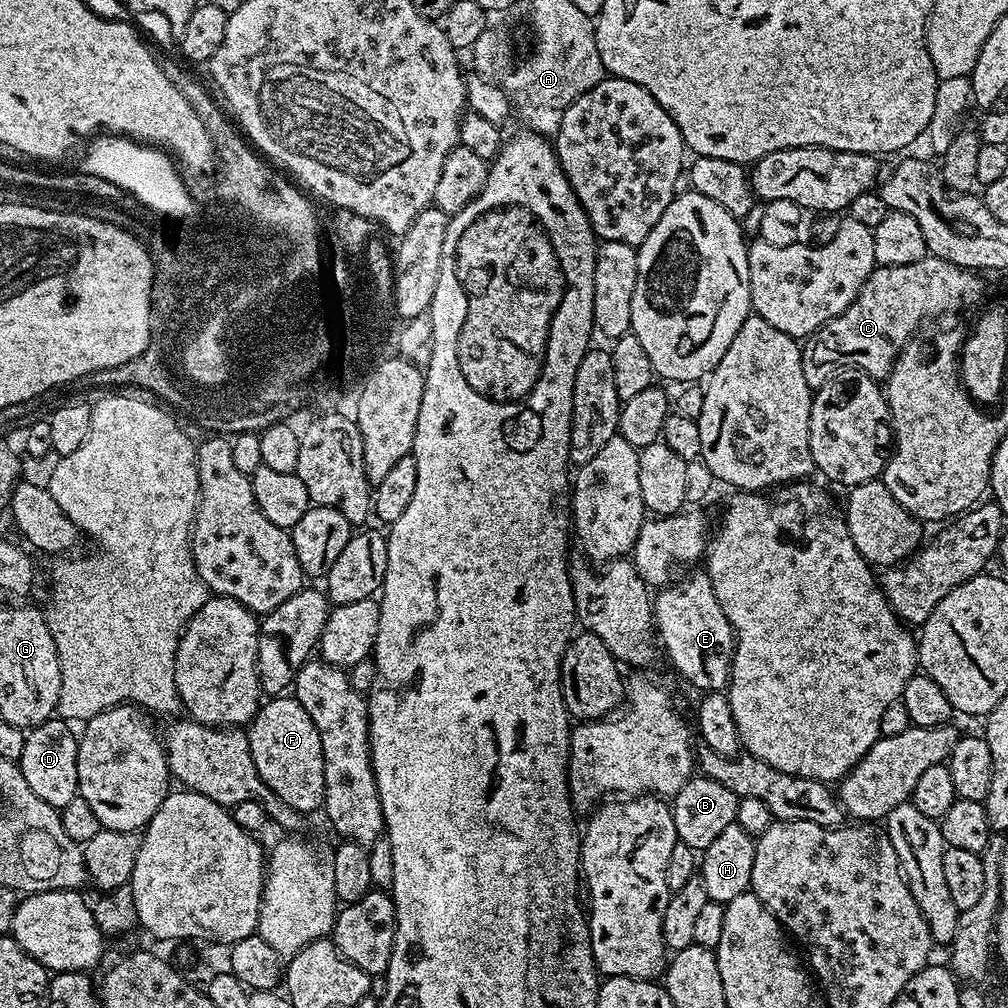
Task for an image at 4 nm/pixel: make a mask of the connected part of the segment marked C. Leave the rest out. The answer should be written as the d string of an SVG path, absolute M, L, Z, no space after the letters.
M931 254L923 256L918 262L910 262L910 266L873 268L864 285L858 290L854 302L850 302L850 306L846 306L846 310L842 310L842 314L830 318L830 322L826 322L821 328L814 330L803 341L800 352L806 382L809 383L812 390L821 388L830 378L828 368L832 368L831 370L856 368L877 382L887 381L898 354L921 325L931 321L928 320L931 316L940 316L943 312L956 312L963 304L972 304L979 298L984 284L976 276L979 275L975 271L959 268L957 264L951 264Z

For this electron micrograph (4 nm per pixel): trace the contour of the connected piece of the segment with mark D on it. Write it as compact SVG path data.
M59 718L47 720L31 729L25 735L22 758L18 761L22 778L30 785L30 790L42 798L51 808L61 809L80 791L78 786L78 736L71 732L69 725Z

